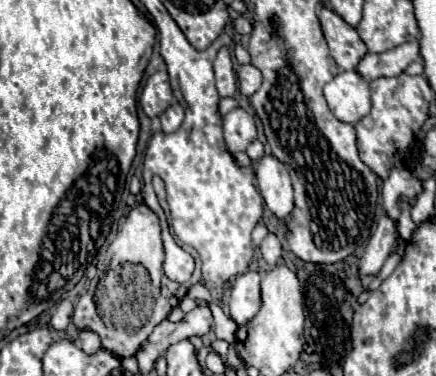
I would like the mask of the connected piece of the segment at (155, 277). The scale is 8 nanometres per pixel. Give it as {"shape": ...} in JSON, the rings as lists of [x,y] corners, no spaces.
{"shape":[[[145,204],[135,206],[125,218],[117,240],[117,256],[121,256],[121,262],[133,262],[144,266],[149,272],[152,284],[160,287],[165,276],[161,226],[157,214]]]}

